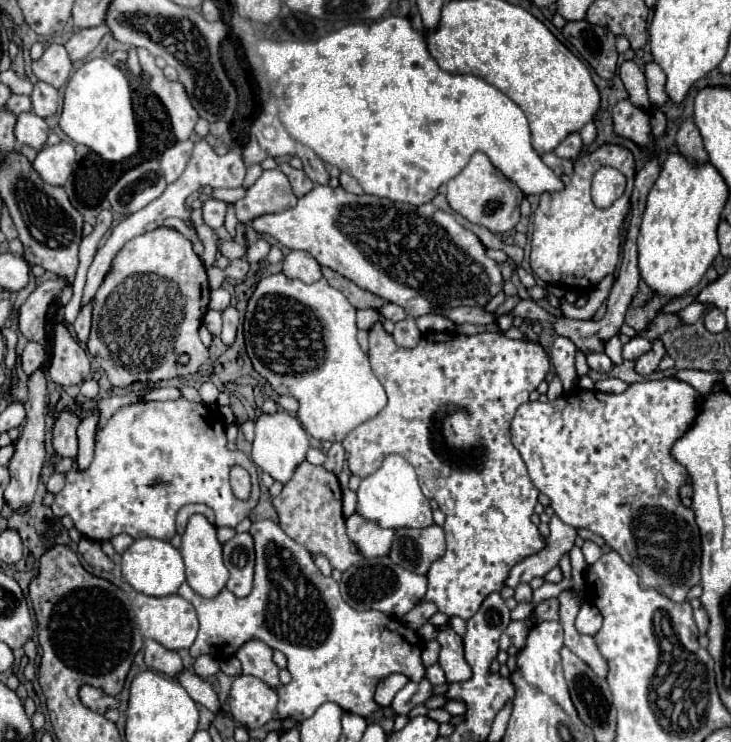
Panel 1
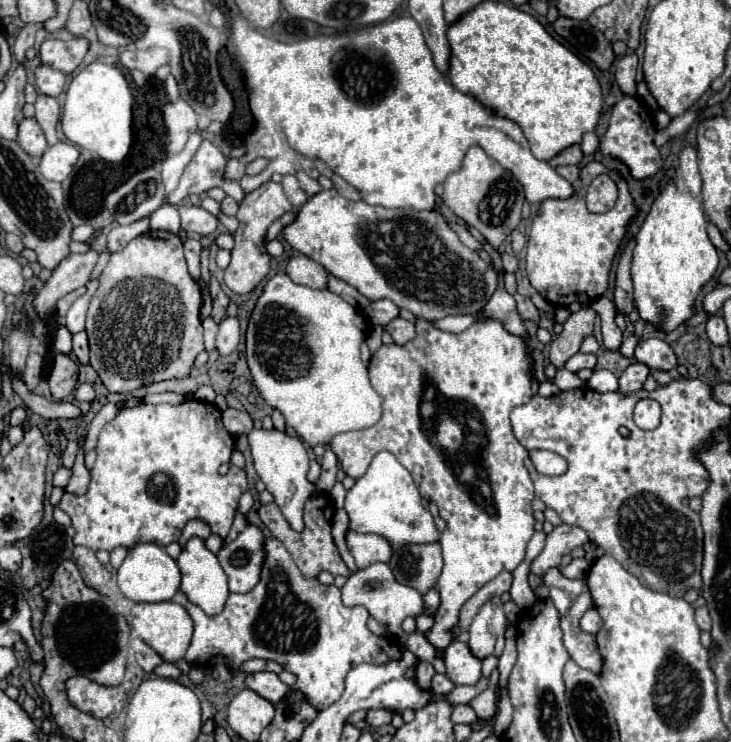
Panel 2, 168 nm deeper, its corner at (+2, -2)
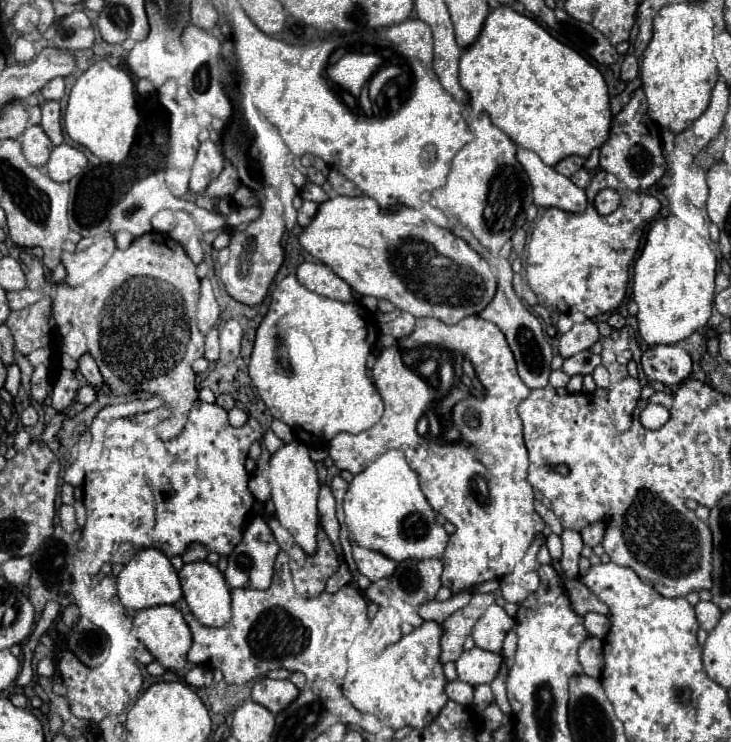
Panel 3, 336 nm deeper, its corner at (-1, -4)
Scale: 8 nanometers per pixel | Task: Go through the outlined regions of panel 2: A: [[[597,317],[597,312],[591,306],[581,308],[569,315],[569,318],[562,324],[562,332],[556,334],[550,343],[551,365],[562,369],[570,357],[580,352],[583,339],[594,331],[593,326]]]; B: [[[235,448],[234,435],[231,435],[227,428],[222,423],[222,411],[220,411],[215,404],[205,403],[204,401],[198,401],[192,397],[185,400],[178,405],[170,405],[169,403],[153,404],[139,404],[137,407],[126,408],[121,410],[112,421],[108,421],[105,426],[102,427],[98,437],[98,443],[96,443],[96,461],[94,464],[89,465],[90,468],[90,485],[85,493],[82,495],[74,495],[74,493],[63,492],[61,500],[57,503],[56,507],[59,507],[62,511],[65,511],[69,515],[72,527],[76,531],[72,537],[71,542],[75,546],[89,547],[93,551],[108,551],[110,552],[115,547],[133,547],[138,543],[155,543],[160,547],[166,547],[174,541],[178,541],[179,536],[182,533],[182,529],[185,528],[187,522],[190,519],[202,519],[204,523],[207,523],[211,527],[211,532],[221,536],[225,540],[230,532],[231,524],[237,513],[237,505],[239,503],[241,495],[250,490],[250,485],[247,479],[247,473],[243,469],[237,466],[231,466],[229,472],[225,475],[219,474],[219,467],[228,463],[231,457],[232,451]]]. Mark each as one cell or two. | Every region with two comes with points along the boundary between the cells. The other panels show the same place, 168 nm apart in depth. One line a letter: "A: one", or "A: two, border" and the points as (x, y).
A: one
B: one

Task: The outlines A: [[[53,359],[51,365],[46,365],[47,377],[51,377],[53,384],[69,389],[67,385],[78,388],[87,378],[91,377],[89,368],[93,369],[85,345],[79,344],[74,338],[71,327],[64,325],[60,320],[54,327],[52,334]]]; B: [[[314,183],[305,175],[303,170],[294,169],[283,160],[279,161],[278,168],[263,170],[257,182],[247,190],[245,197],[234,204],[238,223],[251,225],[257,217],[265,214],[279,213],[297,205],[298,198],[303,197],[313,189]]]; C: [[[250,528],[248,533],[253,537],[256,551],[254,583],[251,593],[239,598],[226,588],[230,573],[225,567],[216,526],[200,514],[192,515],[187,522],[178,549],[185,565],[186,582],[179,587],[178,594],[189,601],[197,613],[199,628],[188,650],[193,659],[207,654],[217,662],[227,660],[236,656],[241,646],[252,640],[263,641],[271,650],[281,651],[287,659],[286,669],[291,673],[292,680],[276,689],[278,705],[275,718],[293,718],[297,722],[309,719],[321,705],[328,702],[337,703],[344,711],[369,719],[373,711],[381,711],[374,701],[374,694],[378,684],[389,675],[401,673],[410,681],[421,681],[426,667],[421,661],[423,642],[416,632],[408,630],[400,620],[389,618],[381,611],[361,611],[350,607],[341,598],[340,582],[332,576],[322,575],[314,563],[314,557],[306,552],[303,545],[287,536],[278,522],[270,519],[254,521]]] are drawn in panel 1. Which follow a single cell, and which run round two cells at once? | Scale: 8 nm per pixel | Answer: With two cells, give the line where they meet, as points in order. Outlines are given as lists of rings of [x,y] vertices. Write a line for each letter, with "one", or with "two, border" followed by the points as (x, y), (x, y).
A: one
B: two, border (278, 167), (288, 180), (291, 190), (297, 198)
C: two, border (186, 581), (197, 593), (207, 598), (213, 598), (225, 588)

